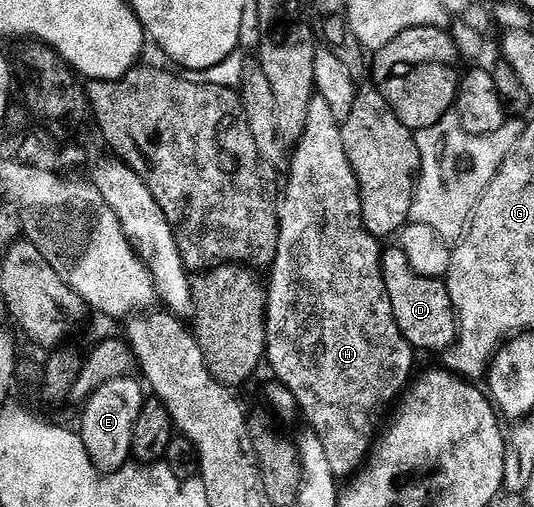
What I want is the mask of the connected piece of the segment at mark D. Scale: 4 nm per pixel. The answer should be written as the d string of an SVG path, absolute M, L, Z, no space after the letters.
M398 246L385 247L380 253L382 278L386 282L386 294L390 294L390 306L398 322L398 330L410 342L413 349L425 348L428 352L443 353L456 342L458 325L456 311L450 302L447 283L418 274L406 262L406 254Z

